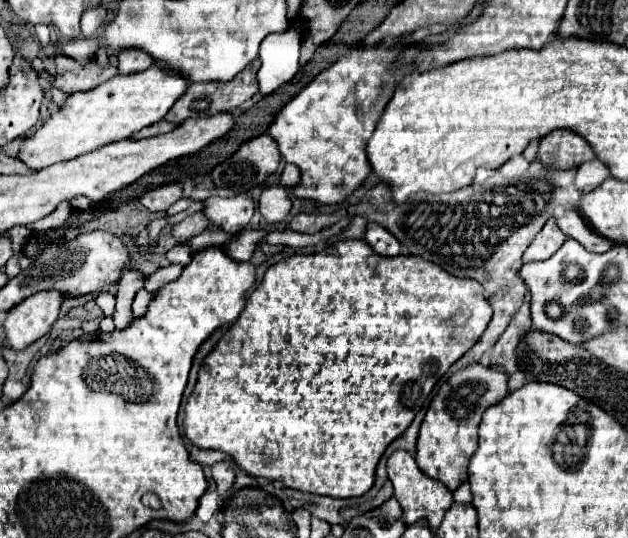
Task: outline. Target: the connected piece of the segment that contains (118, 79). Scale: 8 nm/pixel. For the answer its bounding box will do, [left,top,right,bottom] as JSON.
[16,65,190,171]

